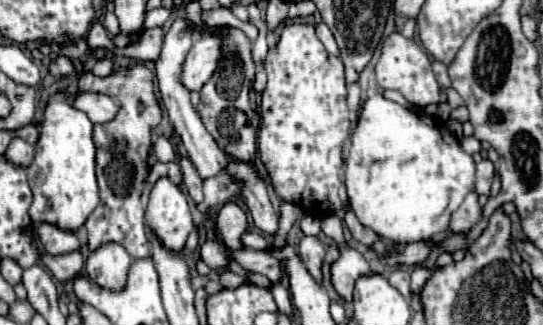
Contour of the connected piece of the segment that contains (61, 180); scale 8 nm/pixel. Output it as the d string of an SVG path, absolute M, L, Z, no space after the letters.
M55 92L49 96L43 120L39 124L39 140L35 144L35 158L27 166L29 186L33 190L33 204L29 216L35 224L41 220L57 224L59 228L79 230L87 216L99 204L97 176L95 176L95 142L91 120L73 106L73 96Z

